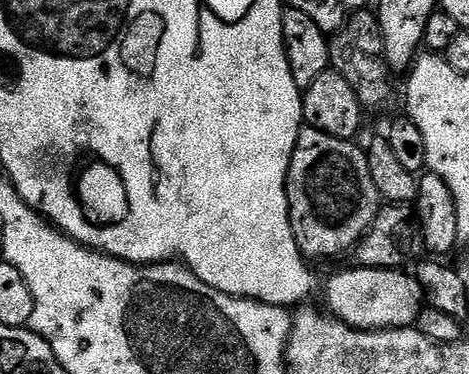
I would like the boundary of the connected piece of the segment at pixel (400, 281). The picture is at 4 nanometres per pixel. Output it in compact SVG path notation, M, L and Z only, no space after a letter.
M350 267L350 272L341 272L329 280L325 288L328 311L352 328L376 330L378 328L411 328L416 325L423 307L423 289L408 271L392 268Z

